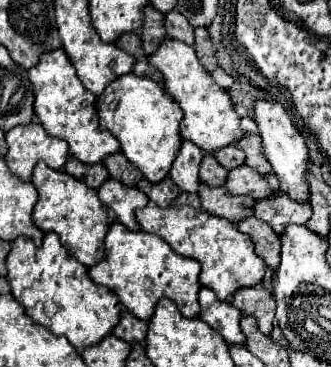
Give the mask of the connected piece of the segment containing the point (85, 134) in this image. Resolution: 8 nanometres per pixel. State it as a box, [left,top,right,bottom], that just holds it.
[28,49,120,165]

